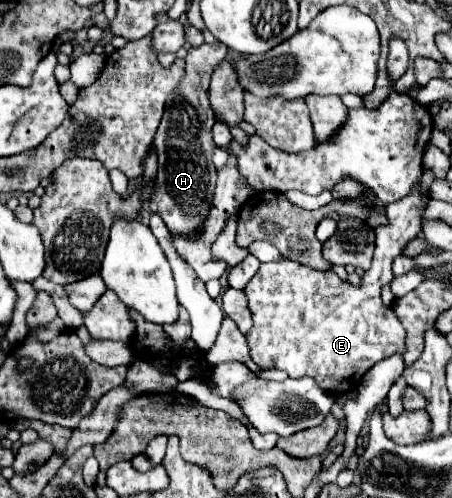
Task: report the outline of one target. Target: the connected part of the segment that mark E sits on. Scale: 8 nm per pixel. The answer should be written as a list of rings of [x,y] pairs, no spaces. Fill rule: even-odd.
[[[423,168],[419,184],[407,194],[405,198],[387,204],[387,224],[375,228],[377,246],[373,254],[373,264],[365,272],[361,286],[353,286],[345,280],[339,280],[339,276],[333,270],[319,272],[309,266],[303,266],[295,260],[289,260],[281,256],[277,262],[265,262],[261,264],[259,272],[251,278],[251,282],[245,286],[245,294],[249,298],[249,310],[253,314],[253,328],[247,332],[247,344],[251,350],[251,358],[257,366],[263,370],[285,370],[291,378],[303,378],[311,376],[323,390],[331,394],[349,394],[359,384],[361,376],[379,360],[389,358],[395,352],[405,352],[405,328],[401,326],[395,312],[383,304],[381,300],[381,286],[389,284],[393,280],[391,274],[391,262],[395,256],[399,256],[405,246],[417,236],[423,222],[423,210],[425,202],[429,200],[429,186],[433,184],[435,174],[431,168]]]

